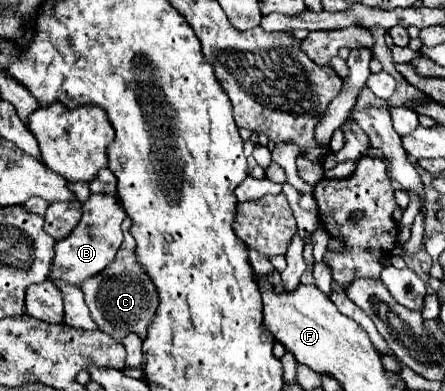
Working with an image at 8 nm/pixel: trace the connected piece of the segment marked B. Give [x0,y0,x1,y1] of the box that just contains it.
[51,195,125,285]

